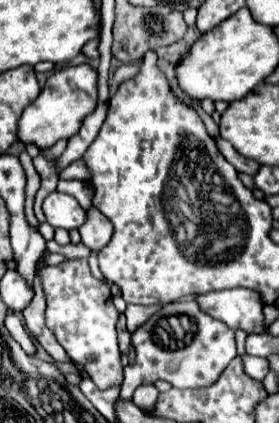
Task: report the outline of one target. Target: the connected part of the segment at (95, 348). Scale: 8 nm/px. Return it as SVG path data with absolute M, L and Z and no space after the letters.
M65 260L59 266L45 266L39 270L41 286L45 292L47 300L47 328L53 330L57 342L65 348L69 358L75 364L81 364L89 378L95 382L99 390L107 390L111 386L121 386L123 384L123 364L121 364L121 352L117 346L117 318L119 310L113 304L113 296L109 290L107 282L101 282L91 276L87 260Z

